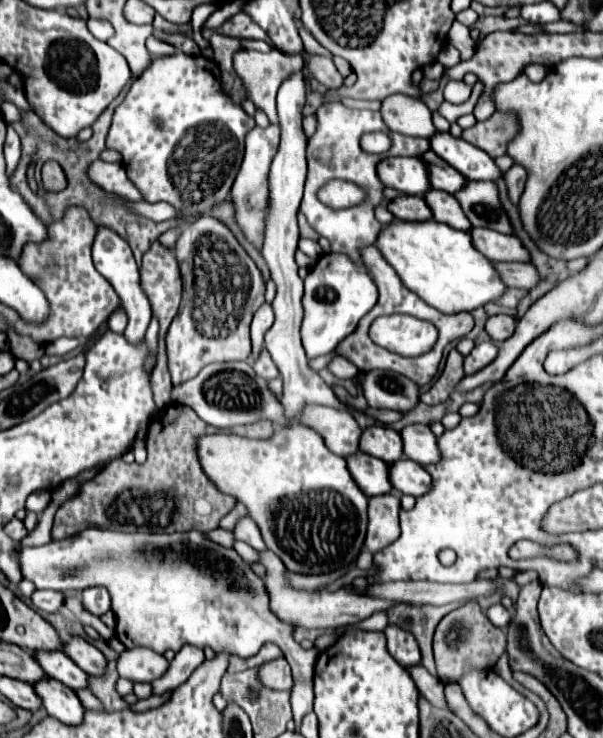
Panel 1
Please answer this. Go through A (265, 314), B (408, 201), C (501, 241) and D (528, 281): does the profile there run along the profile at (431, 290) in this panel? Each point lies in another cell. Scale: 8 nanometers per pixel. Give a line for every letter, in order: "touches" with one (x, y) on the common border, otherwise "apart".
A: apart
B: touches (413, 221)
C: touches (479, 249)
D: touches (500, 273)

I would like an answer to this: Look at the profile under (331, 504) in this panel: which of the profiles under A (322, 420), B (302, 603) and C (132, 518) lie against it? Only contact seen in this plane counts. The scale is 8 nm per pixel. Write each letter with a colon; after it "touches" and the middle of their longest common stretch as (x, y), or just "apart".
A: touches (323, 440)
B: touches (278, 557)
C: touches (204, 468)

